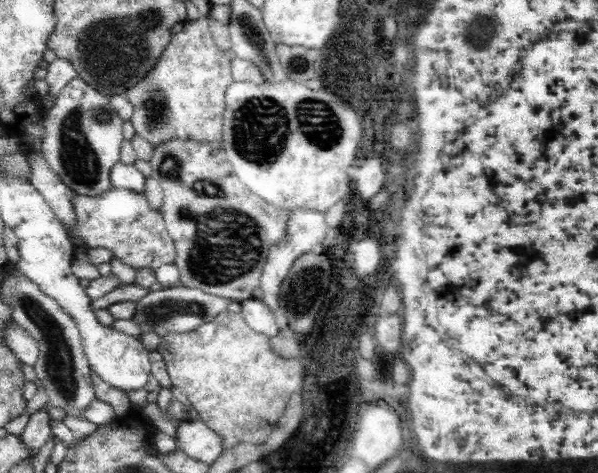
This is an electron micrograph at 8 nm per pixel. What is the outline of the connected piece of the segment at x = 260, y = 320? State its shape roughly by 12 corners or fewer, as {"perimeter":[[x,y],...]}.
{"perimeter":[[251,297],[240,303],[240,315],[253,332],[270,339],[280,330],[276,315]]}

